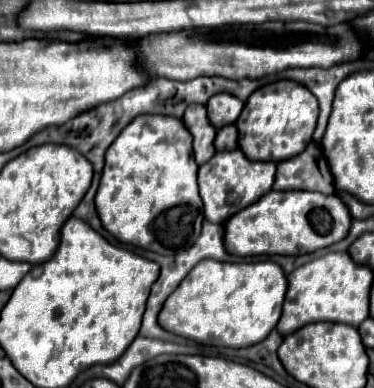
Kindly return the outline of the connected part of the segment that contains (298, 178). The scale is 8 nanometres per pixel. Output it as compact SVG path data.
M313 141L305 147L303 153L279 161L273 189L277 191L305 189L305 191L319 191L325 195L335 193L333 175L327 167L319 143Z

